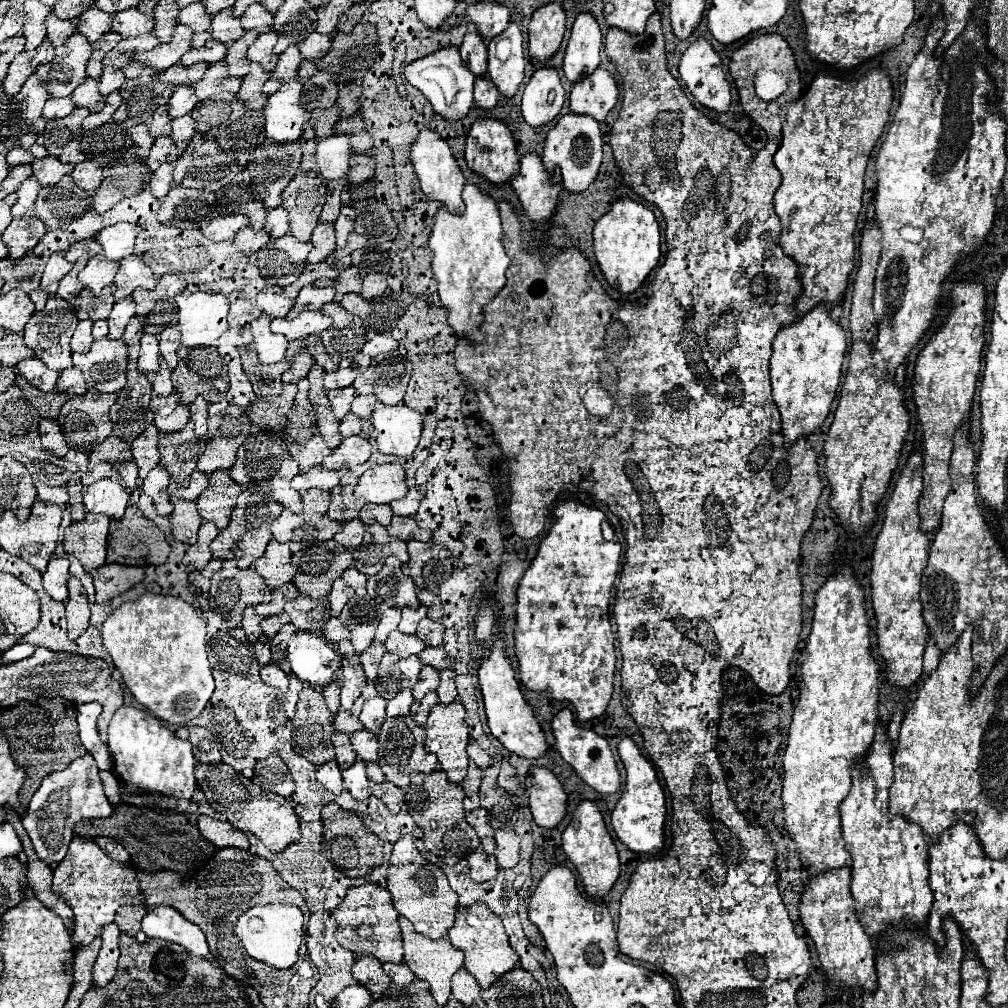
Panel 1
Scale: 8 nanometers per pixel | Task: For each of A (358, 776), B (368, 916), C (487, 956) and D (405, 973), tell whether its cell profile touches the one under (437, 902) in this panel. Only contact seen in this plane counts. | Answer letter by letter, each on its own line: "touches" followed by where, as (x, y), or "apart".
A: apart
B: touches (391, 899)
C: touches (451, 926)
D: apart

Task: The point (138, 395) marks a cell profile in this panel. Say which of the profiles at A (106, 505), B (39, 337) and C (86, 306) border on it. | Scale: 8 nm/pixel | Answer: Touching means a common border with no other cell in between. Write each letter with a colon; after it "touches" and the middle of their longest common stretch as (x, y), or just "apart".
A: apart
B: apart
C: apart

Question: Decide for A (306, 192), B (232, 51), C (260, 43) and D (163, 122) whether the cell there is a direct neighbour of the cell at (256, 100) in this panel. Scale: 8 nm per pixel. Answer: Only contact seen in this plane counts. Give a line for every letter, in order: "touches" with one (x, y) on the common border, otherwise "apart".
A: apart
B: touches (247, 72)
C: touches (261, 66)
D: apart

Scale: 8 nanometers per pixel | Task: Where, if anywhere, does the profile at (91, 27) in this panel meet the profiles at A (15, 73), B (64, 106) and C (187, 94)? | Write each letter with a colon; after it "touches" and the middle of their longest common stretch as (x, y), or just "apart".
A: apart
B: apart
C: apart

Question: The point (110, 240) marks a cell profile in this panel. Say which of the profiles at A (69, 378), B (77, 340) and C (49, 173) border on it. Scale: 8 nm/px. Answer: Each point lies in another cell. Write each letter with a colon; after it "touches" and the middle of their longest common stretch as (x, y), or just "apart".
A: apart
B: apart
C: apart

